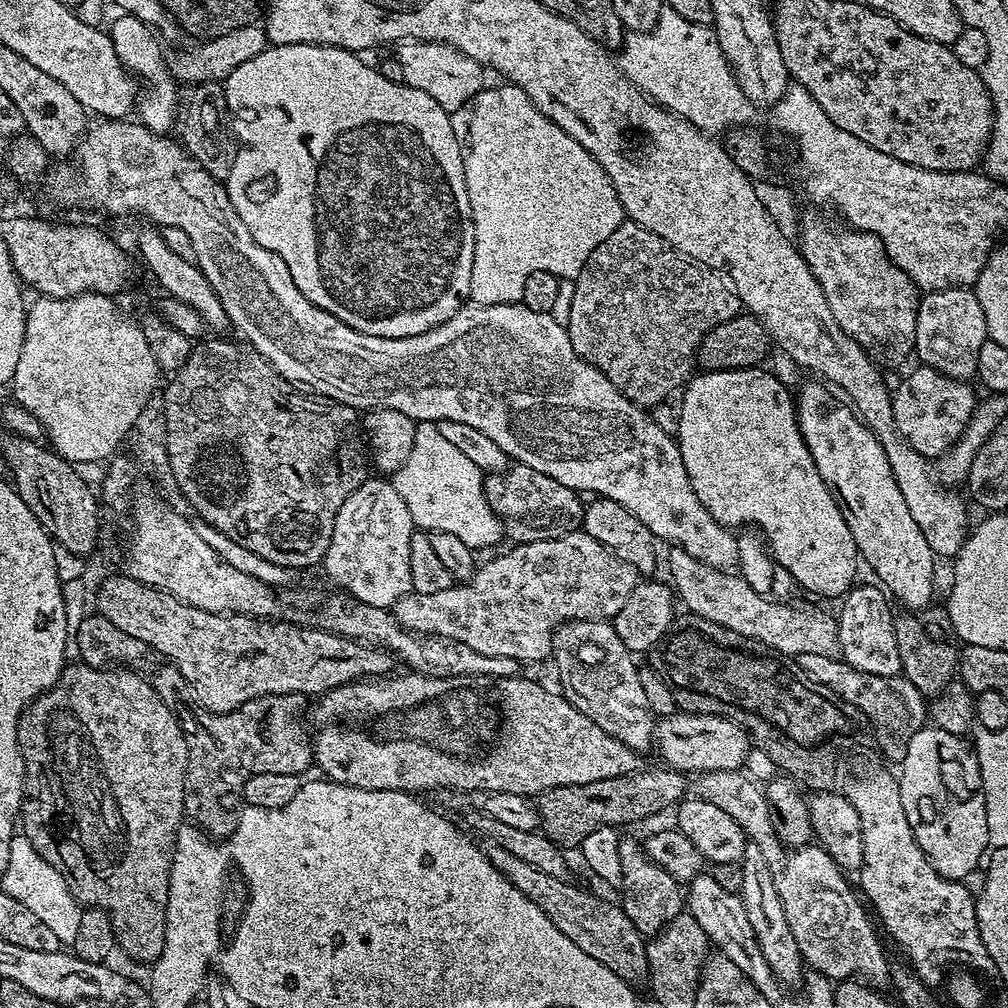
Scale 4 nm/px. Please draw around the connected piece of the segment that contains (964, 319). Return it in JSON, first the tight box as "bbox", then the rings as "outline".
{"bbox":[914,287,988,382],"outline":[[[967,287],[941,288],[927,293],[920,302],[920,313],[916,316],[916,342],[914,345],[915,355],[920,355],[919,363],[926,368],[932,368],[940,372],[950,380],[968,382],[976,375],[978,366],[978,350],[988,339],[986,318],[983,316],[982,306],[976,297],[975,291]]]}

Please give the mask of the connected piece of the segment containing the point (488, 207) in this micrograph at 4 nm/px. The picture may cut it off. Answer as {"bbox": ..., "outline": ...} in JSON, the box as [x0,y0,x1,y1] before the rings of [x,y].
{"bbox":[451,84,626,306],"outline":[[[515,84],[501,85],[501,88],[485,87],[451,113],[472,211],[472,273],[468,296],[476,306],[523,301],[526,278],[535,272],[574,278],[592,251],[626,220],[610,178],[592,155],[582,150],[556,123],[547,120]]]}

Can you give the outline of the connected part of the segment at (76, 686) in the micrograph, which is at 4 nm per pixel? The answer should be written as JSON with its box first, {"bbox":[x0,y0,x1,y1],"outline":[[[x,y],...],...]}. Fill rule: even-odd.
{"bbox":[16,662,188,966],"outline":[[[75,662],[76,664],[69,663],[65,667],[61,677],[56,682],[56,686],[49,688],[48,691],[44,692],[43,695],[36,697],[34,704],[35,707],[44,708],[40,713],[37,714],[36,720],[25,719],[18,727],[16,727],[16,741],[20,747],[21,753],[24,757],[24,799],[22,801],[22,835],[32,843],[34,850],[38,850],[38,854],[42,854],[42,858],[46,858],[46,862],[50,862],[50,866],[54,866],[54,870],[58,870],[58,874],[62,874],[62,878],[66,882],[66,886],[70,890],[70,894],[75,898],[76,903],[83,906],[84,908],[96,908],[99,911],[107,912],[110,922],[114,926],[114,934],[116,935],[116,942],[119,951],[125,952],[132,960],[137,960],[140,964],[145,964],[145,966],[151,966],[156,963],[156,960],[162,954],[164,949],[164,935],[166,934],[166,926],[168,925],[168,913],[170,908],[170,897],[168,894],[168,875],[170,874],[170,866],[172,865],[172,847],[175,846],[178,839],[178,833],[176,831],[180,828],[180,820],[185,819],[184,814],[184,767],[188,765],[188,743],[184,737],[184,729],[182,727],[181,721],[176,720],[174,713],[168,709],[168,704],[139,676],[139,671],[136,670],[105,670],[104,668],[91,668],[90,665],[83,662]],[[54,806],[58,806],[58,810],[62,810],[60,814],[64,814],[66,818],[62,818],[60,822],[70,822],[70,828],[68,828],[68,838],[66,838],[66,844],[52,844],[54,836],[58,836],[54,830],[50,830],[48,826],[48,820],[54,816]]]}

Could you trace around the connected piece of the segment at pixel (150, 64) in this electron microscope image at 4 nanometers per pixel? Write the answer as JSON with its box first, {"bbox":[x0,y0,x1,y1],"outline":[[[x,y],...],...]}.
{"bbox":[110,18,177,135],"outline":[[[120,18],[115,22],[113,28],[110,28],[112,37],[112,45],[115,48],[115,53],[118,54],[120,63],[125,69],[148,82],[153,89],[150,96],[144,99],[141,104],[138,104],[138,118],[141,124],[155,135],[165,135],[173,126],[176,116],[176,87],[177,81],[169,68],[169,65],[164,64],[162,52],[156,42],[157,37],[151,29],[145,28],[139,20],[135,18]]]}

